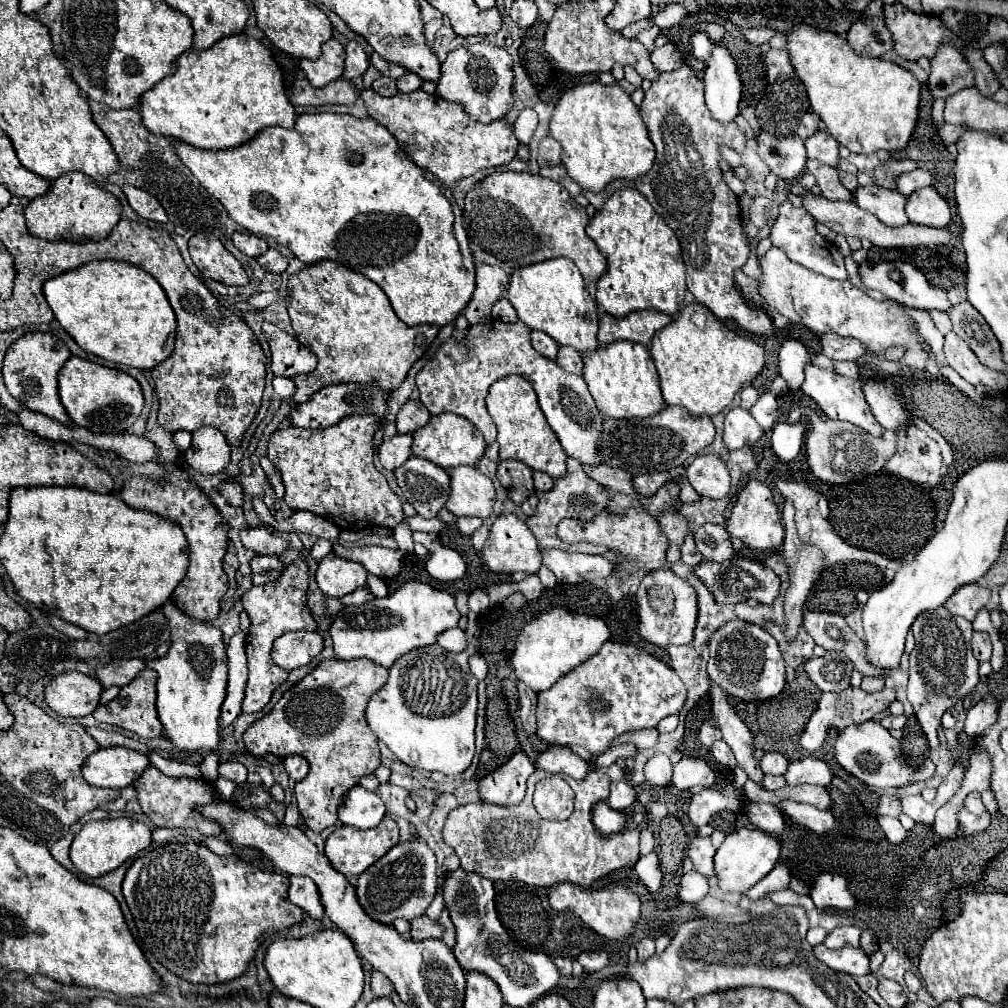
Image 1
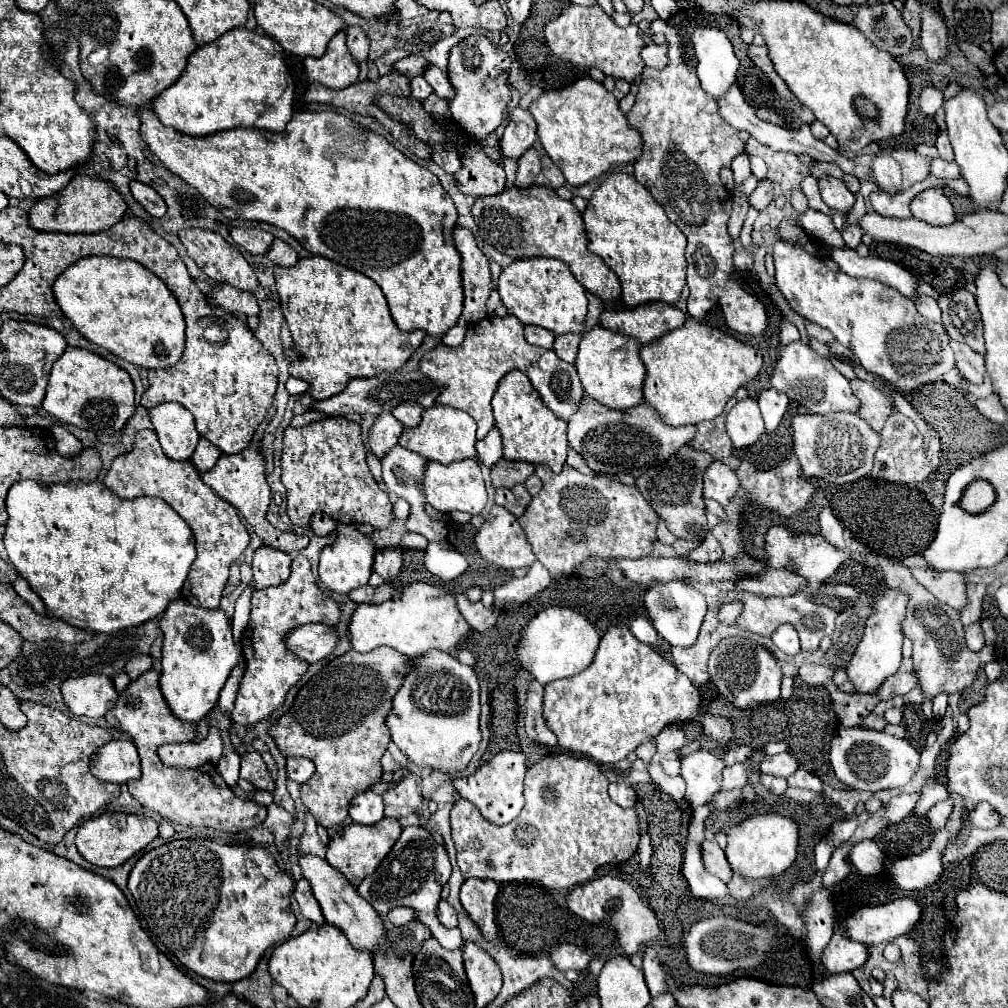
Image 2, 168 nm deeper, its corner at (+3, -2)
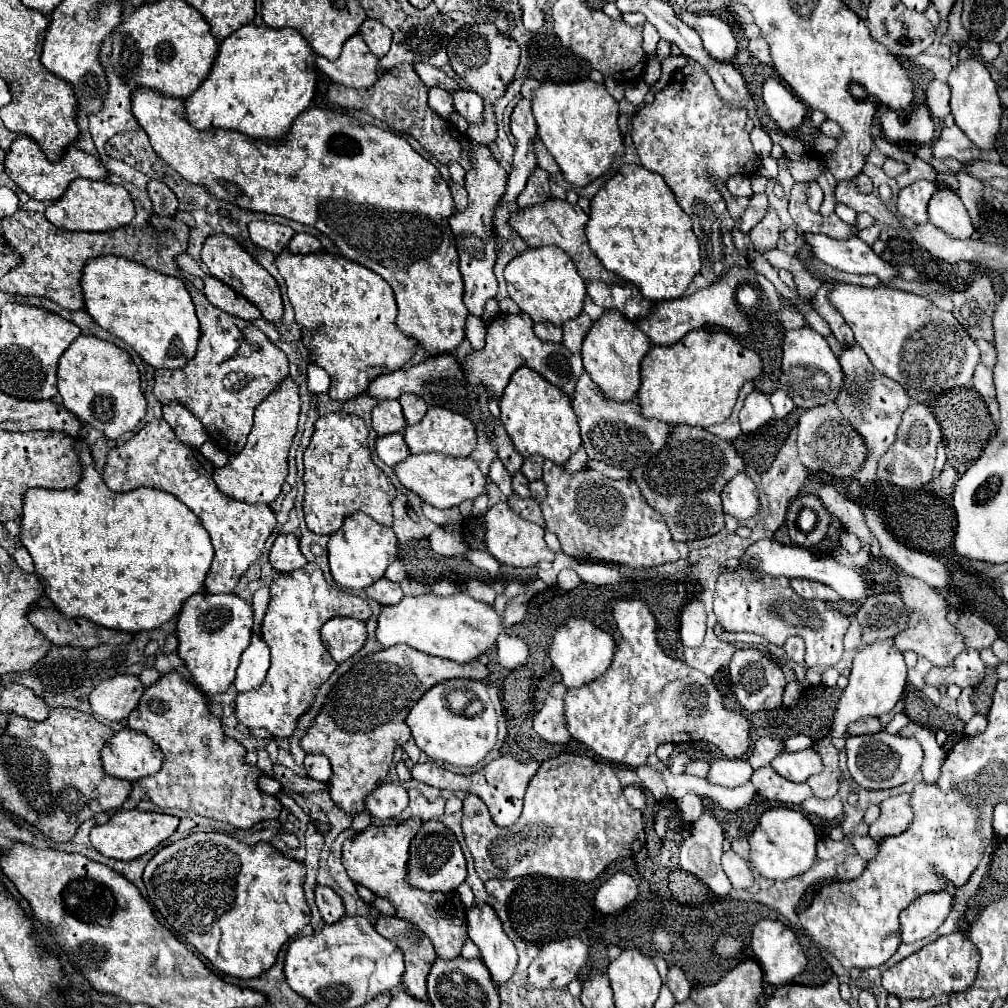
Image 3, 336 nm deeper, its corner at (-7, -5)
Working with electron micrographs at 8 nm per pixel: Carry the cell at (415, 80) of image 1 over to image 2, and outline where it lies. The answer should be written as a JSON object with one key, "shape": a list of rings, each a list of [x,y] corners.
{"shape":[[[423,76],[411,80],[411,96],[413,96],[413,98],[425,100],[429,94],[433,94],[433,88],[427,84],[427,80],[425,80]]]}

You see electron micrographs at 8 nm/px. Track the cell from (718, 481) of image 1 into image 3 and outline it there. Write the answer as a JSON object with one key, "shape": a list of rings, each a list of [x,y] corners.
{"shape":[[[737,473],[721,491],[723,511],[745,521],[759,511],[759,491],[747,473]]]}

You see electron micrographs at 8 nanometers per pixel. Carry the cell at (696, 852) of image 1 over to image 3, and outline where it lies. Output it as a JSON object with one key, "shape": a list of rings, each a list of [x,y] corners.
{"shape":[[[735,851],[723,853],[721,863],[723,863],[725,875],[729,877],[729,881],[733,883],[735,889],[747,889],[753,885],[753,875],[751,875],[749,863],[743,857],[739,857]]]}

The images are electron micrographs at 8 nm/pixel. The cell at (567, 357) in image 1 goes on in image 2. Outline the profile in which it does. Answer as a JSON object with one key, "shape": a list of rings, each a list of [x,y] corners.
{"shape":[[[569,332],[569,334],[557,336],[555,338],[555,352],[557,352],[557,356],[561,360],[573,364],[575,362],[575,356],[577,356],[579,340],[581,340],[581,334],[577,334],[577,332]]]}

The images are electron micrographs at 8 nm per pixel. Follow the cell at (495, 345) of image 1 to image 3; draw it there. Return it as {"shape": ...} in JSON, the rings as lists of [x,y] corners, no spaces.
{"shape":[[[497,315],[491,323],[487,323],[487,337],[485,337],[485,347],[481,351],[471,351],[461,363],[461,371],[467,379],[467,383],[475,389],[475,393],[481,397],[493,397],[501,399],[503,389],[509,383],[509,377],[513,375],[515,369],[521,365],[527,365],[529,369],[537,371],[543,379],[553,383],[555,387],[561,387],[561,391],[567,397],[573,397],[575,393],[575,383],[577,379],[585,373],[581,357],[573,355],[569,349],[565,349],[563,343],[547,343],[535,337],[533,333],[533,321],[529,315]]]}

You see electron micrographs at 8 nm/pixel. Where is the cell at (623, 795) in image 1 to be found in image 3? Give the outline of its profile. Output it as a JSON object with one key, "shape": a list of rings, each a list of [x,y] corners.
{"shape":[[[627,785],[623,789],[623,795],[631,807],[635,807],[639,811],[645,809],[645,795],[643,795],[643,789],[639,785]]]}

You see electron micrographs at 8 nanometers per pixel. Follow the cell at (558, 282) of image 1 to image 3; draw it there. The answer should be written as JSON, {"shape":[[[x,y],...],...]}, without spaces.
{"shape":[[[557,247],[527,249],[525,253],[517,255],[505,267],[505,279],[509,297],[523,313],[529,313],[535,323],[553,323],[561,327],[565,321],[575,319],[583,311],[583,301],[587,295],[585,283],[579,277],[573,261]]]}

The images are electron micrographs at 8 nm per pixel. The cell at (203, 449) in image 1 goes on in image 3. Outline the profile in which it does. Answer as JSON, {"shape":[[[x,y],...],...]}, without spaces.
{"shape":[[[207,441],[201,449],[199,449],[211,463],[213,463],[213,467],[225,467],[225,463],[229,461],[229,455],[223,451],[223,449],[219,449],[213,441]]]}

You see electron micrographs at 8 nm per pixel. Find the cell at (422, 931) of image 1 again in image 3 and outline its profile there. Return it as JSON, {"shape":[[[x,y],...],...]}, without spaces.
{"shape":[[[381,915],[375,923],[375,929],[385,939],[397,943],[405,955],[405,973],[401,977],[401,987],[405,993],[409,991],[409,995],[417,1001],[427,1001],[425,979],[433,961],[437,959],[431,939],[425,937],[415,923],[399,917]]]}

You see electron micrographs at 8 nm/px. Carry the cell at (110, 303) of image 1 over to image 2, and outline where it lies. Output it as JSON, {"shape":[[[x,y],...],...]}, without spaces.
{"shape":[[[113,256],[81,258],[57,278],[53,292],[63,314],[87,340],[111,350],[113,354],[133,362],[135,366],[167,368],[177,364],[185,350],[185,320],[177,298],[171,294],[167,284],[159,280],[159,276],[155,276],[135,260]]]}

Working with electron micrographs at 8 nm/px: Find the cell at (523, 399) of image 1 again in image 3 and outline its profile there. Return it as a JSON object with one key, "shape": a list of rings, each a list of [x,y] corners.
{"shape":[[[521,367],[511,375],[499,407],[503,427],[521,457],[541,455],[543,459],[549,459],[557,465],[565,465],[581,445],[579,425],[571,409],[571,399],[529,367]]]}

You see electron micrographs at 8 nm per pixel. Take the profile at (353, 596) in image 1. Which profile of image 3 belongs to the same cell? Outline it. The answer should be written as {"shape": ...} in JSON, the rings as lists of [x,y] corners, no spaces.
{"shape":[[[385,577],[379,579],[377,583],[369,585],[365,589],[369,599],[375,599],[379,605],[397,605],[403,599],[403,589],[399,583],[391,583]]]}

